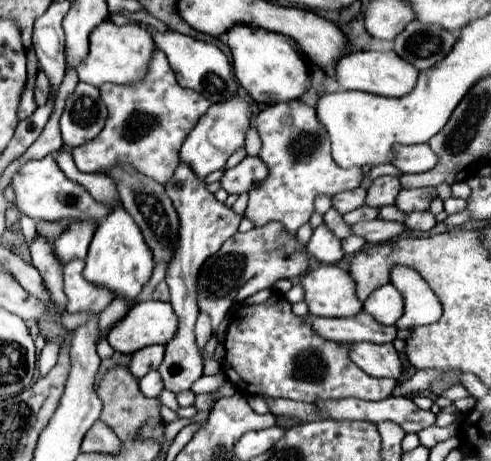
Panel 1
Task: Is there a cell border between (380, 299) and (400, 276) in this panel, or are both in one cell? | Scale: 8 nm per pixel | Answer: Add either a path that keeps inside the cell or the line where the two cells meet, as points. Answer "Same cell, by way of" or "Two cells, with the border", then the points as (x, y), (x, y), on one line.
Two cells, with the border (391, 283), (395, 288), (399, 289), (404, 298), (404, 314), (394, 325)

